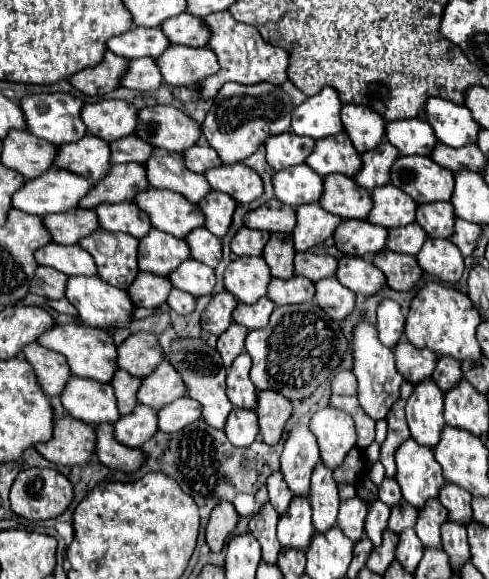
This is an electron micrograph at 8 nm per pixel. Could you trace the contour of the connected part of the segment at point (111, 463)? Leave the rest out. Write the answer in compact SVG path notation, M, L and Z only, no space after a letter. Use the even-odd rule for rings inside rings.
M97 425L95 433L97 433L97 459L103 465L129 473L139 469L141 463L145 461L139 449L125 447L113 437L113 425Z

